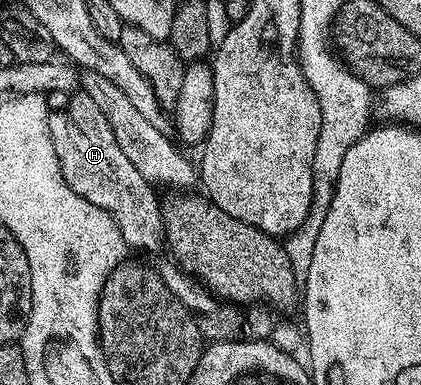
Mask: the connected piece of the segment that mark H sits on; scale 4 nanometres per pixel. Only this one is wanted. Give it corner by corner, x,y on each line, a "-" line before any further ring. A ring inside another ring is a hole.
76,91
68,98
64,109
49,112
50,135
54,139
54,151
62,167
66,183
82,199
94,203
94,207
107,209
116,226
122,231
122,239
133,250
156,249
165,244
161,202
156,202
153,186
126,159
106,115
98,111
98,103
82,91

